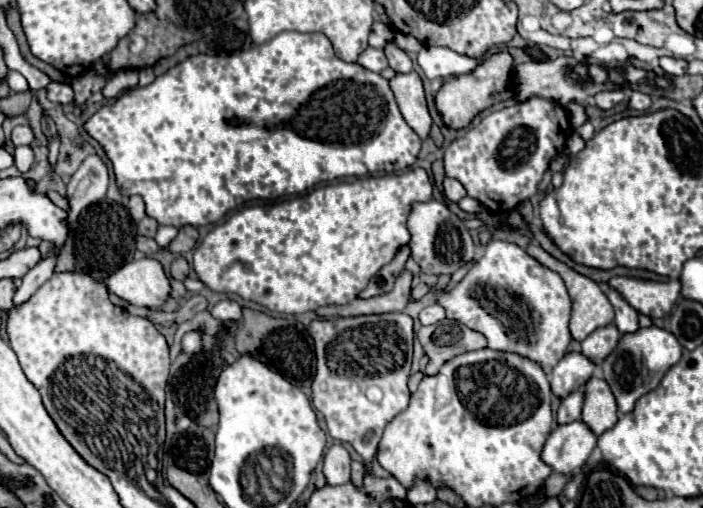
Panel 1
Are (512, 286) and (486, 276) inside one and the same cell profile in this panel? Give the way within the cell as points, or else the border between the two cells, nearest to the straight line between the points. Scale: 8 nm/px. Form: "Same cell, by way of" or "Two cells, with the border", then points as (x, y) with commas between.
Same cell, by way of (495, 275), (487, 270)

